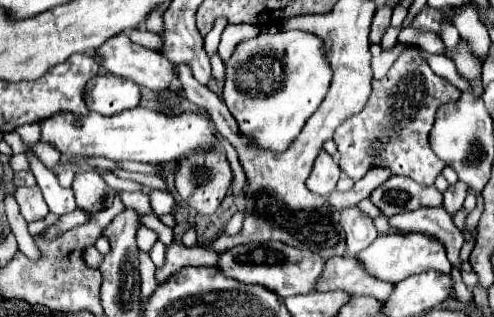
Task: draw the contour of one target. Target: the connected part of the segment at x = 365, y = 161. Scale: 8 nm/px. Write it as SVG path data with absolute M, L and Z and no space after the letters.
M406 48L382 80L372 80L372 94L366 108L336 128L334 142L342 154L342 172L352 180L360 180L370 168L386 166L394 174L432 186L446 164L432 152L428 134L434 126L438 108L458 96L460 90L448 80L436 76L416 48Z

